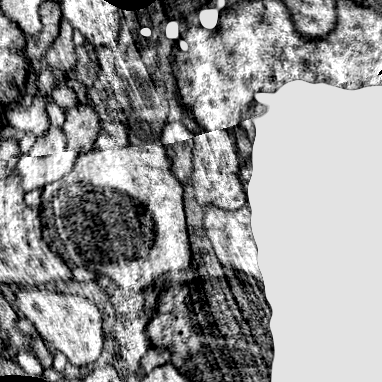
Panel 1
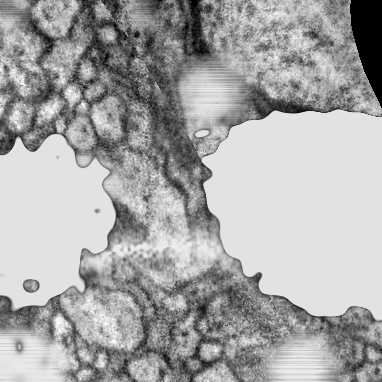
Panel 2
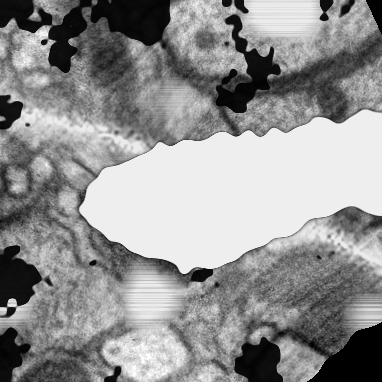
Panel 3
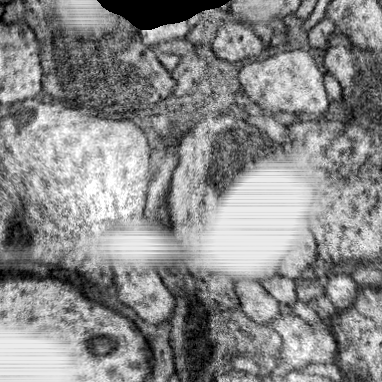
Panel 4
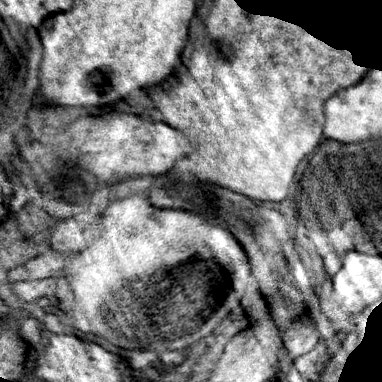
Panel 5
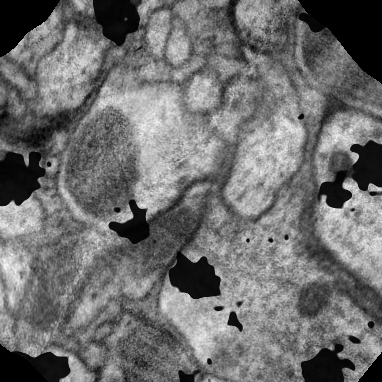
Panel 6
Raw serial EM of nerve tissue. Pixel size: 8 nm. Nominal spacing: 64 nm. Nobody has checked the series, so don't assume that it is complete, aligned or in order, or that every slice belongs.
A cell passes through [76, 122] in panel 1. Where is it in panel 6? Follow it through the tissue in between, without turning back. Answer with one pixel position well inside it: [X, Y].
[178, 49]

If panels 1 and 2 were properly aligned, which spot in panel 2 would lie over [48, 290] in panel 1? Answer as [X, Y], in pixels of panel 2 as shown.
[94, 285]

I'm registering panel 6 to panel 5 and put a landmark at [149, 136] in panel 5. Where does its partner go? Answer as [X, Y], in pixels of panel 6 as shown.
[266, 186]

